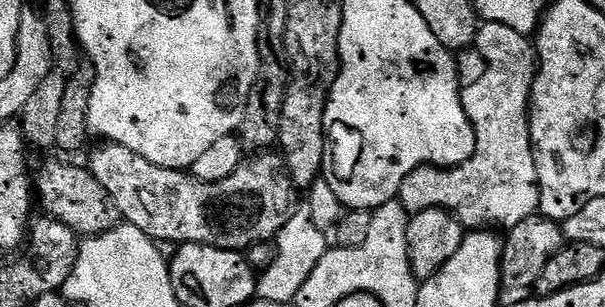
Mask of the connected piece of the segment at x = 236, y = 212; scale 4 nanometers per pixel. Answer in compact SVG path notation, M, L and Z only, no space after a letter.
M109 143L101 147L89 150L91 175L104 187L112 203L116 203L121 220L144 231L155 243L200 243L245 251L261 241L273 242L296 208L296 186L286 170L286 158L274 151L251 156L254 158L239 165L228 179L199 181L181 169L156 167L156 163L140 159L128 147Z

